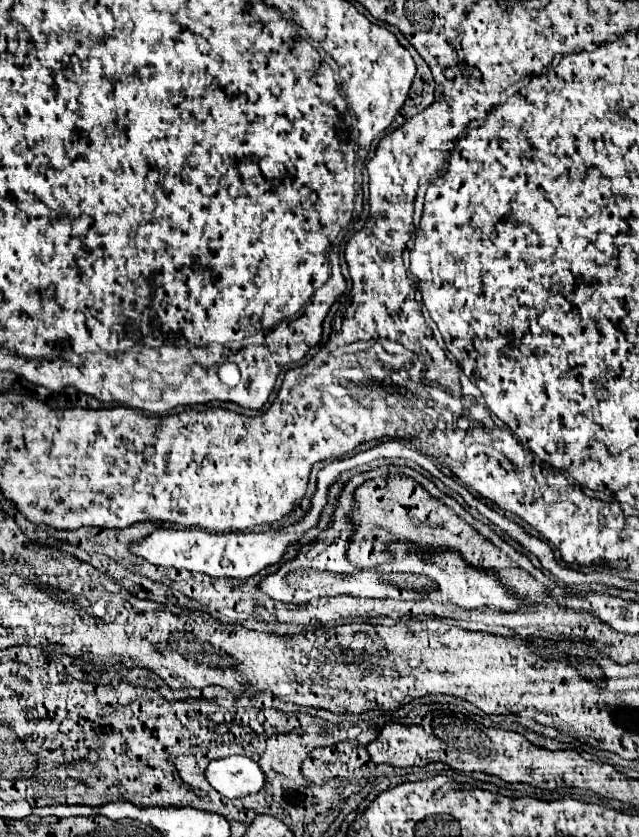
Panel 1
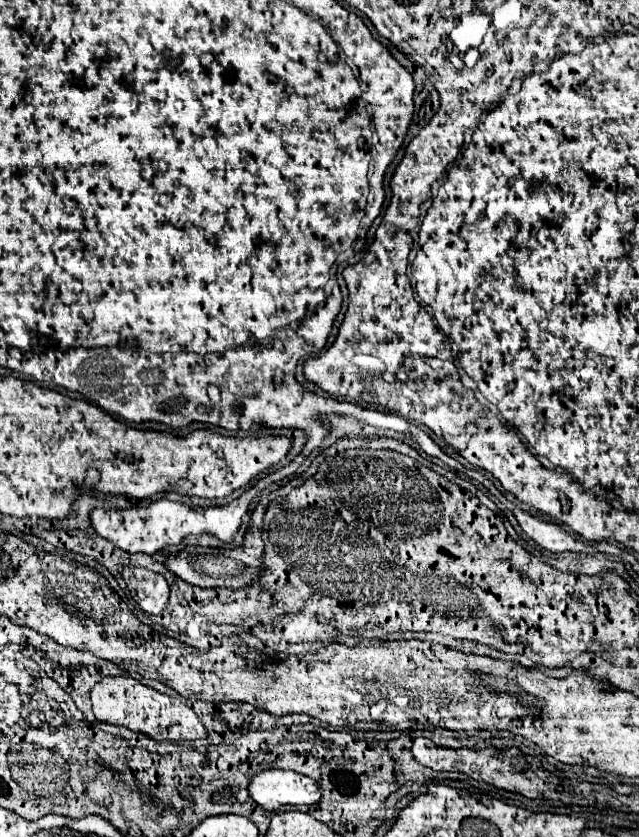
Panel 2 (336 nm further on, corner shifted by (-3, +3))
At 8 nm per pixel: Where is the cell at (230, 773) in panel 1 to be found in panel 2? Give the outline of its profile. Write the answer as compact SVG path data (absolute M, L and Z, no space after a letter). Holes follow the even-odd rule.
M269 769L255 775L249 783L249 795L267 811L283 805L313 805L323 797L319 783L307 775L285 769Z

